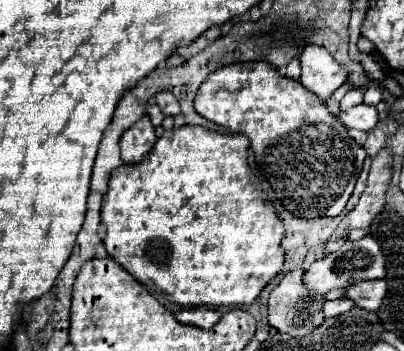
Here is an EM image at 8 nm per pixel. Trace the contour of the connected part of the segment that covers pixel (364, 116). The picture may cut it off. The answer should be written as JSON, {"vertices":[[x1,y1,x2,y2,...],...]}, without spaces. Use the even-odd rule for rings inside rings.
{"vertices":[[356,105,346,111,338,113,338,119,348,127,348,129,360,129,360,131,370,131,378,123,378,111,372,105]]}

